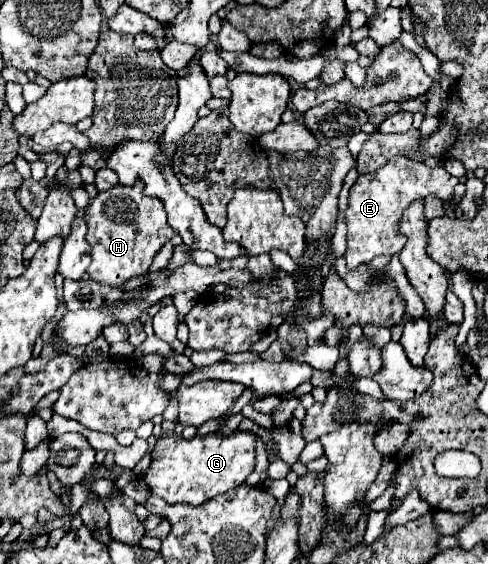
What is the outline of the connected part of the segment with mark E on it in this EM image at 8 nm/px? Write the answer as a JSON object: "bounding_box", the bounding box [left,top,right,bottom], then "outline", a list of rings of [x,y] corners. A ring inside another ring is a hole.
{"bounding_box":[344,158,458,270],"outline":[[[394,158],[380,170],[358,176],[358,180],[350,186],[348,208],[344,212],[348,226],[348,248],[344,258],[348,268],[354,270],[356,266],[366,264],[380,254],[398,254],[406,244],[406,238],[396,232],[402,210],[412,200],[426,198],[428,194],[436,194],[446,202],[452,198],[456,184],[458,178],[450,176],[444,168],[428,168],[424,162],[410,158]]]}

